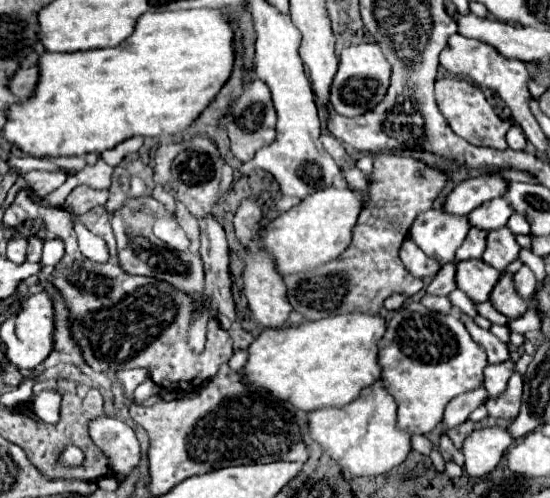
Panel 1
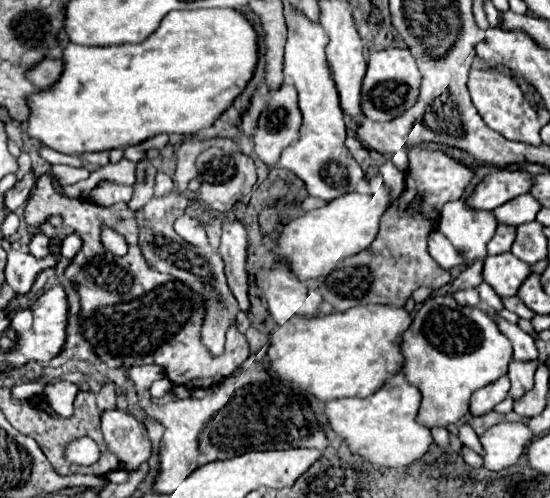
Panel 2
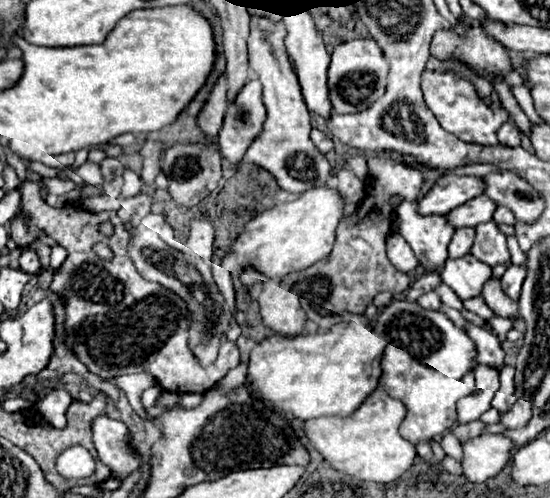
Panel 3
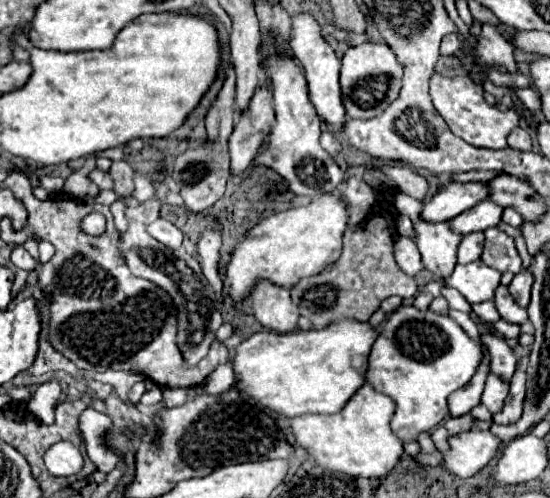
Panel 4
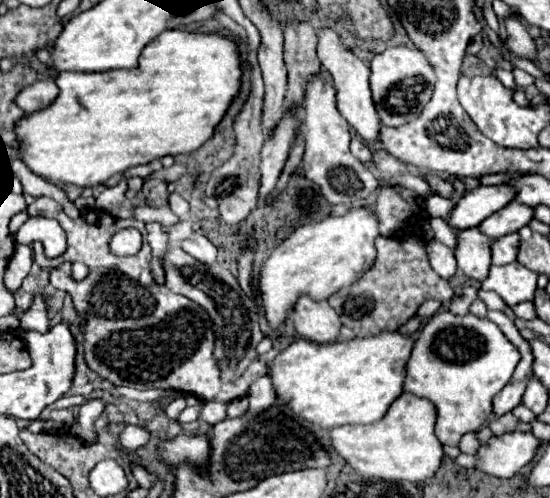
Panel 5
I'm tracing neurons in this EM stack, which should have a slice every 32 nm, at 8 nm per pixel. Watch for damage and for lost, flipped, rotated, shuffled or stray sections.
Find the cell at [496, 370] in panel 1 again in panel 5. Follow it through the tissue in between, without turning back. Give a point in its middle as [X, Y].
[536, 397]

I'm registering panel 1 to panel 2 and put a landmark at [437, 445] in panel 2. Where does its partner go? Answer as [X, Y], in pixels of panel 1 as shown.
[414, 453]

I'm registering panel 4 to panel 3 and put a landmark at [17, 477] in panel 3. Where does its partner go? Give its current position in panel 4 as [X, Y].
[7, 472]

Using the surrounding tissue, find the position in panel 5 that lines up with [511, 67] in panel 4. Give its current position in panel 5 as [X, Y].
[539, 66]

